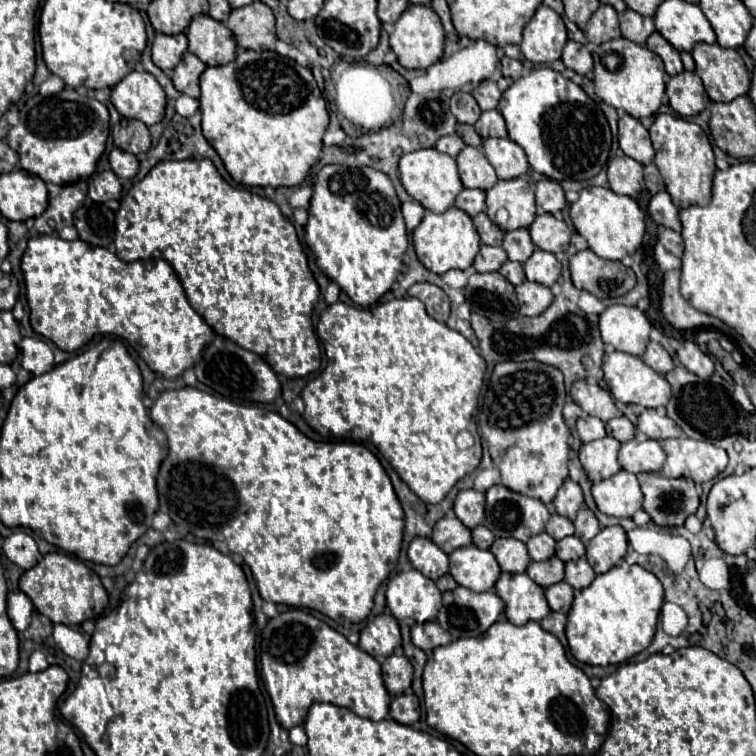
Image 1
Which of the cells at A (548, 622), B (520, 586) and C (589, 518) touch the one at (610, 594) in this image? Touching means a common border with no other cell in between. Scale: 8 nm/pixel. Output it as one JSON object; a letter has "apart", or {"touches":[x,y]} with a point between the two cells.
{"A":{"touches":[566,623]},"B":"apart","C":"apart"}

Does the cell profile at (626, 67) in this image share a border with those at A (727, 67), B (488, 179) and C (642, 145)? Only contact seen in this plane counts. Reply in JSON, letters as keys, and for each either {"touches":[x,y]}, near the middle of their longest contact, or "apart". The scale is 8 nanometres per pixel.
{"A":"apart","B":"apart","C":{"touches":[631,115]}}

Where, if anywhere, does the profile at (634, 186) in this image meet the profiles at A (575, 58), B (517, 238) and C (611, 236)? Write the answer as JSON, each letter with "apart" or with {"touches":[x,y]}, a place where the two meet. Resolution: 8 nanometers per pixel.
{"A":"apart","B":"apart","C":{"touches":[622,194]}}

